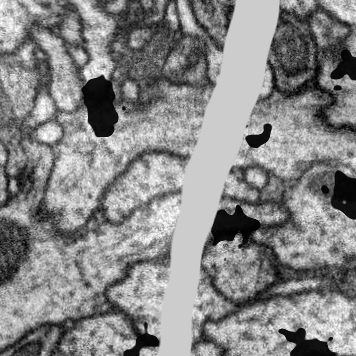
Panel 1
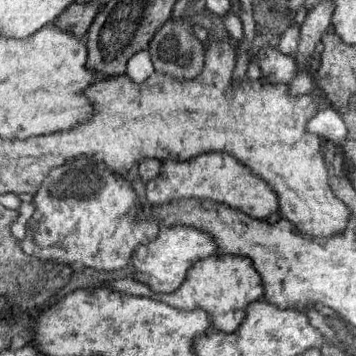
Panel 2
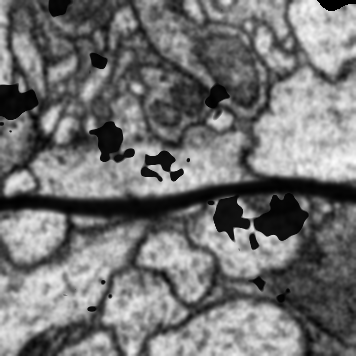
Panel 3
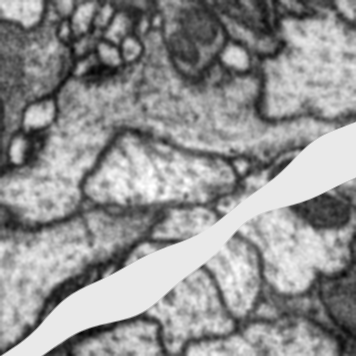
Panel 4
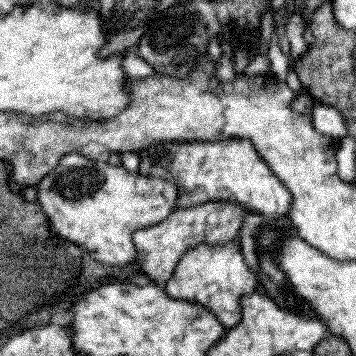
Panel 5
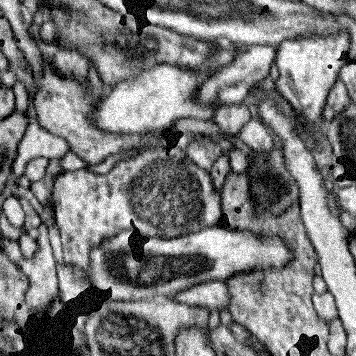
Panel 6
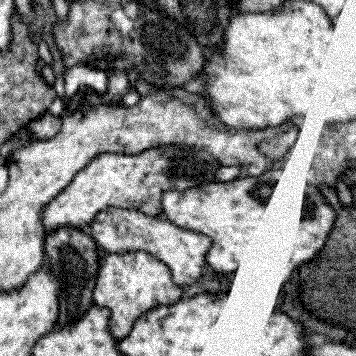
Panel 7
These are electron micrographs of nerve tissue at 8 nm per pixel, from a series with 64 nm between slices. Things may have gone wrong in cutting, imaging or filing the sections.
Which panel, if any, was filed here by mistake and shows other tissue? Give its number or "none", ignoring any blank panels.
6

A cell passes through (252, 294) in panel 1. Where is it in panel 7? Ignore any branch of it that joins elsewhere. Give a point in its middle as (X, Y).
(115, 230)

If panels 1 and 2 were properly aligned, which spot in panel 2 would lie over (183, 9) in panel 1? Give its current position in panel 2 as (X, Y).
(181, 0)

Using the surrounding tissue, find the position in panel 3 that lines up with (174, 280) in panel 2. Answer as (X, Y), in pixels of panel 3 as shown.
(182, 294)

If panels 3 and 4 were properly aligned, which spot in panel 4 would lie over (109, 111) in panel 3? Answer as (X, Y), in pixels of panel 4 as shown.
(137, 45)

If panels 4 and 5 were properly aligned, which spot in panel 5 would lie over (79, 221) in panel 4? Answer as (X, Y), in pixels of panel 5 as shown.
(289, 236)

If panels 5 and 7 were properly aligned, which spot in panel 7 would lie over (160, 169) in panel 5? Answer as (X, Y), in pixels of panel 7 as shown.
(188, 180)

